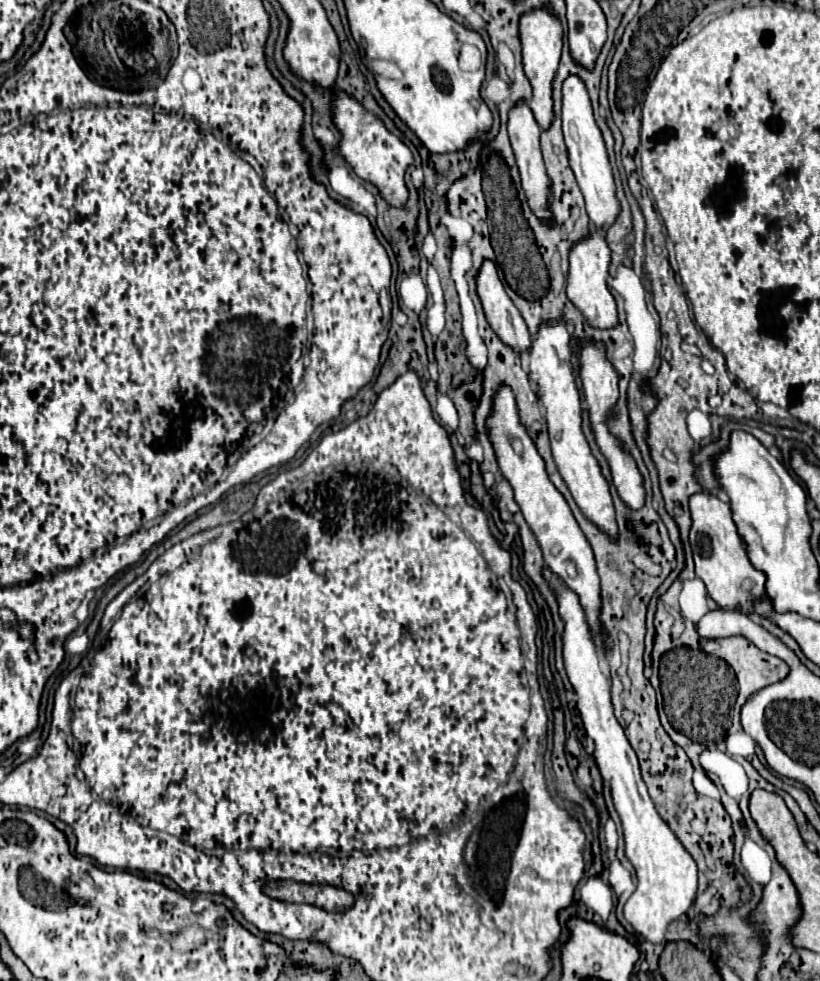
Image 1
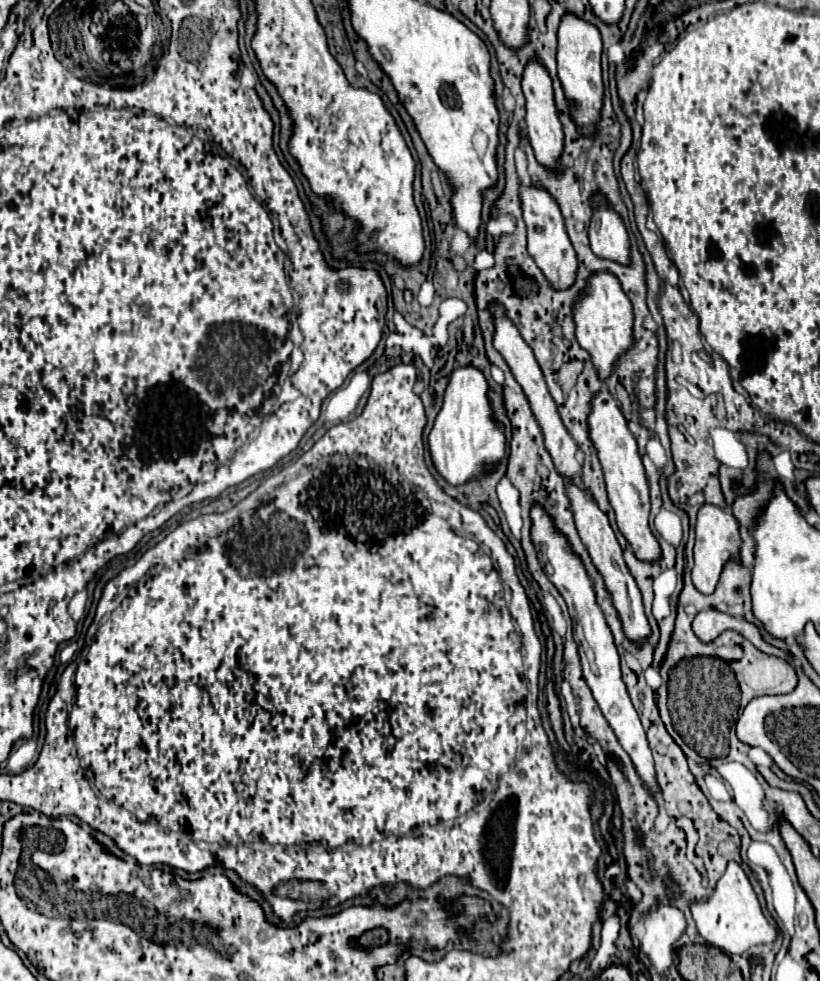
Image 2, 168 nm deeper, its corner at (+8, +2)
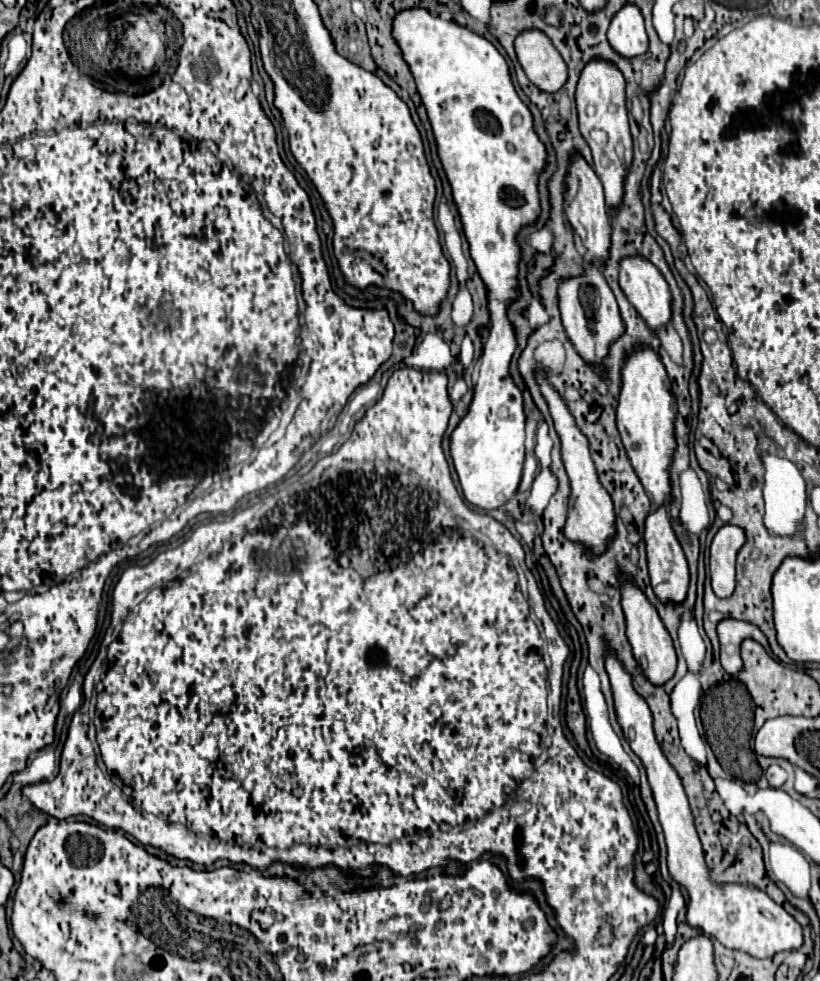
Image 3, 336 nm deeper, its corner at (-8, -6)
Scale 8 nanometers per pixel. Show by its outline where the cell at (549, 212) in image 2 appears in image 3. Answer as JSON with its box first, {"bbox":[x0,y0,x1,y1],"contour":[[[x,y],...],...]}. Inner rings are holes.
{"bbox":[558,264,624,364],"contour":[[[584,264],[578,276],[562,278],[558,286],[558,302],[564,330],[578,354],[590,364],[600,364],[608,352],[610,342],[614,342],[624,332],[614,294],[608,288],[600,268],[588,268],[588,264]]]}

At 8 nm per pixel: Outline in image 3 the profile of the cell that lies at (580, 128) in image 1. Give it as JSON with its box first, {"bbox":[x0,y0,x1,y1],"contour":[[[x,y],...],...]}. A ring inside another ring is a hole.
{"bbox":[620,256,670,330],"contour":[[[624,256],[620,260],[620,288],[630,304],[640,312],[652,330],[660,330],[670,322],[670,290],[660,270],[640,256]]]}

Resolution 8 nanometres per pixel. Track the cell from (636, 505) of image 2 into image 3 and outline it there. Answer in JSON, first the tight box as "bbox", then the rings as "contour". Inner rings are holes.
{"bbox":[644,508,688,602],"contour":[[[654,508],[652,512],[648,512],[646,522],[644,522],[644,544],[646,544],[650,582],[652,582],[652,588],[658,596],[658,600],[660,602],[668,602],[668,600],[682,602],[686,598],[686,590],[688,590],[688,564],[686,564],[682,546],[676,540],[674,530],[670,526],[666,508]]]}

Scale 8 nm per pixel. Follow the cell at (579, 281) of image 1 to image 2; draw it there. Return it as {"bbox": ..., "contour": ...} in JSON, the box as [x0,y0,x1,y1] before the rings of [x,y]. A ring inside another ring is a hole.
{"bbox":[574,272,634,380],"contour":[[[596,272],[588,278],[586,296],[576,302],[574,308],[576,338],[580,346],[590,354],[594,370],[600,380],[610,378],[616,362],[634,346],[634,314],[628,296],[624,296],[620,282],[610,272]]]}

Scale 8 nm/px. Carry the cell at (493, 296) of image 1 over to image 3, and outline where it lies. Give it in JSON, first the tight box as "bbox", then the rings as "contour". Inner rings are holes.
{"bbox":[536,372,614,554],"contour":[[[536,372],[536,382],[540,384],[542,396],[548,402],[552,420],[554,420],[554,428],[562,440],[562,462],[566,466],[566,474],[570,478],[570,504],[568,504],[568,522],[564,528],[566,538],[570,540],[578,540],[584,546],[592,548],[596,554],[604,552],[606,542],[614,536],[614,508],[612,508],[612,498],[608,496],[608,492],[604,490],[604,486],[600,484],[598,476],[596,476],[596,468],[592,464],[592,456],[590,456],[590,444],[588,438],[580,432],[580,428],[576,428],[576,422],[572,420],[572,414],[568,412],[568,406],[564,404],[564,400],[560,400],[560,394],[554,390],[554,386],[544,378],[542,372]]]}

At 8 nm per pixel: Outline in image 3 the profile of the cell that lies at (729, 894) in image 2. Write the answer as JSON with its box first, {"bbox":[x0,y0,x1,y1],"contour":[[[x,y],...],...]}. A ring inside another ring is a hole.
{"bbox":[604,646,802,958],"contour":[[[608,646],[604,650],[604,662],[606,662],[610,686],[612,686],[618,724],[622,726],[624,738],[628,740],[632,752],[642,760],[648,774],[648,782],[652,786],[660,824],[666,836],[670,876],[674,878],[674,882],[678,882],[682,888],[688,890],[688,906],[686,906],[688,924],[692,928],[702,930],[708,936],[714,936],[722,946],[746,952],[754,958],[768,958],[784,950],[798,950],[802,946],[800,924],[780,904],[776,904],[766,892],[746,884],[718,886],[710,882],[708,868],[704,862],[704,850],[694,828],[694,818],[688,806],[684,786],[656,740],[656,734],[652,728],[652,712],[646,700],[634,690],[632,676],[626,672],[624,664]]]}

